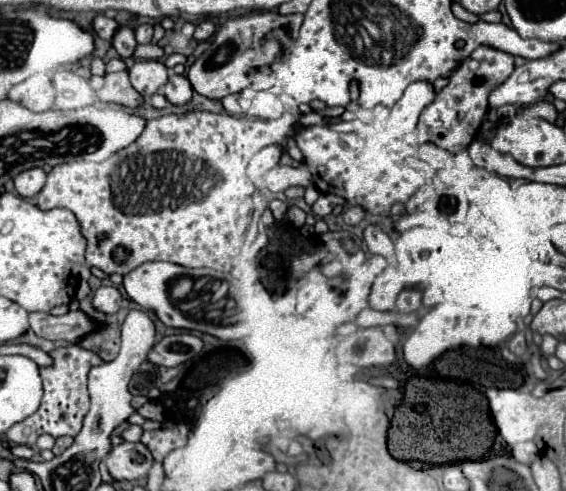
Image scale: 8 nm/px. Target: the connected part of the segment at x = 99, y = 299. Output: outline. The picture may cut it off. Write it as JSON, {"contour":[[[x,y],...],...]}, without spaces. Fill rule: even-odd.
{"contour":[[[105,285],[95,291],[93,305],[103,313],[117,313],[121,309],[121,303],[123,303],[123,295],[113,285]]]}

